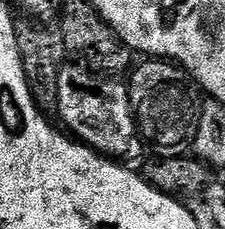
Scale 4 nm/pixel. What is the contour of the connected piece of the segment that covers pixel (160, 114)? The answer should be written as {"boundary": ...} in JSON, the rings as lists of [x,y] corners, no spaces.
{"boundary":[[[144,60],[131,71],[126,85],[141,139],[158,158],[183,158],[192,150],[198,132],[202,91],[187,70],[167,60]]]}

